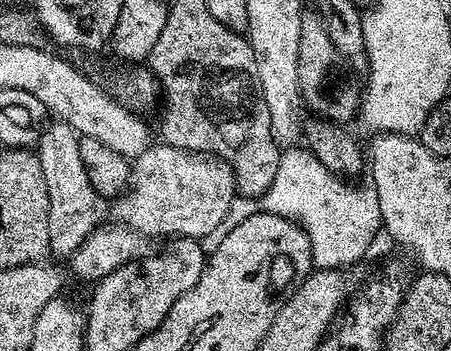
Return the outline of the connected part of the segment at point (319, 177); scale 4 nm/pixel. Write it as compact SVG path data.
M286 148L281 151L276 176L269 188L266 189L266 193L259 198L236 196L232 200L232 204L228 204L228 212L225 214L224 220L220 220L220 224L216 224L216 228L212 228L212 232L208 232L201 238L202 251L207 256L216 252L216 248L220 248L220 240L224 240L224 236L228 236L228 232L232 232L232 228L236 228L236 224L240 224L240 220L259 213L259 211L264 214L279 214L298 223L312 244L313 265L317 269L337 270L347 268L346 266L365 256L366 249L373 244L374 237L377 236L378 232L380 234L383 229L380 200L377 199L377 192L373 185L354 186L358 184L339 180L331 170L324 168L324 164L308 148L301 148L302 150L290 149L294 148Z

